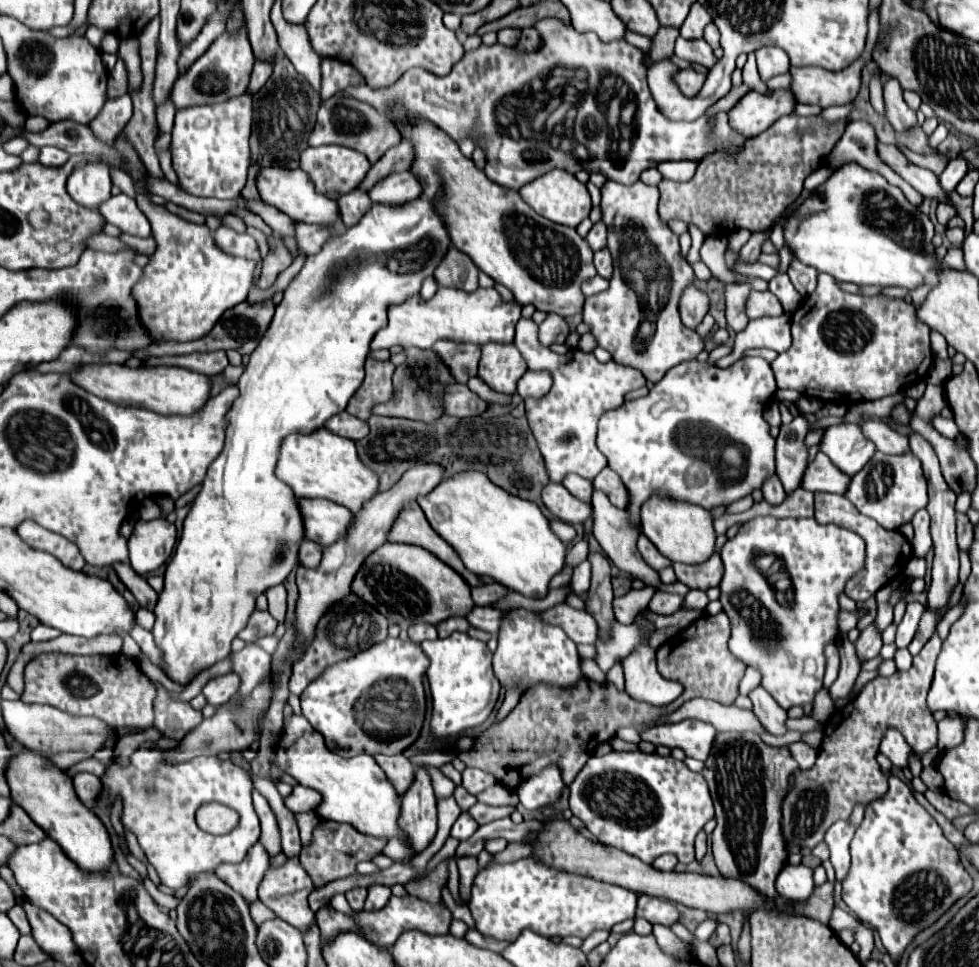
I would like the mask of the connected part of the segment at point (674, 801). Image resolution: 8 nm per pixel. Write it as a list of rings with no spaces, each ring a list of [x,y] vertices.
[[[638,749],[590,757],[570,785],[570,811],[582,819],[600,843],[622,849],[644,863],[652,863],[664,853],[674,853],[682,863],[694,861],[694,837],[714,817],[708,785],[700,773],[692,773],[684,761],[676,761],[674,757],[648,755]]]

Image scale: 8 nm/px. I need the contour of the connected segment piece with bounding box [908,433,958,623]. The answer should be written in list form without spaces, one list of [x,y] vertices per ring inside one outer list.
[[[910,433],[908,439],[910,439],[910,451],[920,459],[924,477],[928,479],[930,501],[928,501],[926,509],[932,517],[930,533],[932,533],[932,541],[934,541],[934,565],[932,565],[932,583],[928,589],[928,605],[926,607],[938,615],[938,623],[940,623],[944,609],[948,609],[948,603],[950,603],[950,591],[954,591],[954,583],[958,583],[958,545],[956,545],[956,511],[954,511],[956,493],[950,491],[950,487],[942,479],[938,457],[934,455],[934,449],[930,447],[930,443],[920,433]]]

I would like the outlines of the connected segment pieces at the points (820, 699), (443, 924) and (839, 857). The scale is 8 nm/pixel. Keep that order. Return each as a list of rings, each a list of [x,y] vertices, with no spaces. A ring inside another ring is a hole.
[[[820,689],[816,699],[814,699],[814,709],[812,709],[812,717],[824,717],[824,721],[834,713],[834,703],[828,695],[826,689]]]
[[[392,895],[390,901],[386,903],[386,907],[382,907],[378,911],[362,909],[362,911],[352,911],[352,915],[344,915],[344,913],[334,911],[330,905],[324,905],[316,913],[316,923],[320,927],[322,943],[330,943],[336,935],[346,931],[346,933],[358,933],[364,939],[374,941],[376,945],[382,945],[382,947],[388,947],[388,949],[396,943],[396,939],[404,931],[410,931],[410,929],[418,929],[418,931],[428,933],[428,935],[446,935],[450,921],[452,921],[452,915],[444,907],[444,903],[442,905],[430,905],[430,903],[426,903],[418,897],[412,897],[412,895],[406,895],[406,897]]]
[[[836,821],[826,831],[826,845],[830,849],[830,861],[836,871],[836,881],[844,881],[851,866],[850,843],[854,837],[856,827],[850,821]]]

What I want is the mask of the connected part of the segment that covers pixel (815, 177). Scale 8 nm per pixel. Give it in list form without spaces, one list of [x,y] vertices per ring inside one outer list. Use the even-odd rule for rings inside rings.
[[[824,165],[824,167],[812,171],[812,175],[806,179],[806,183],[804,183],[803,187],[806,191],[813,192],[814,189],[816,189],[818,185],[822,185],[830,175],[832,175],[832,169],[828,169],[828,167]]]

